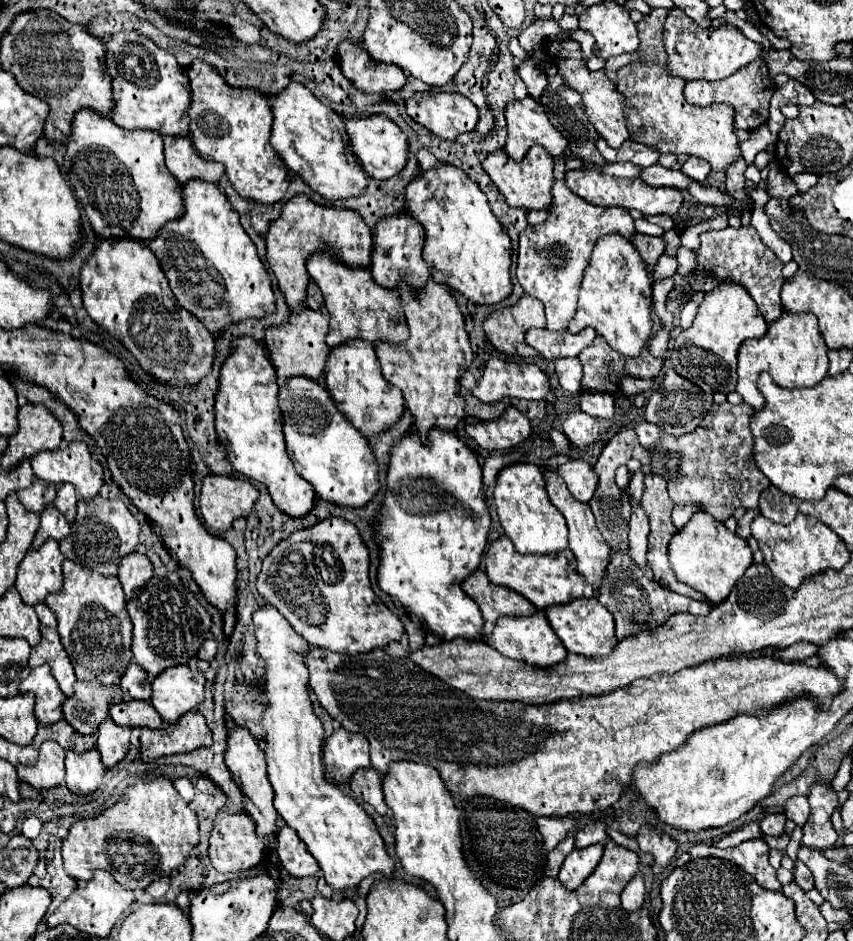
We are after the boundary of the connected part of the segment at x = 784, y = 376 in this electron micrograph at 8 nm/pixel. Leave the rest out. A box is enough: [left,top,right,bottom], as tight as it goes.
[736,312,828,410]

